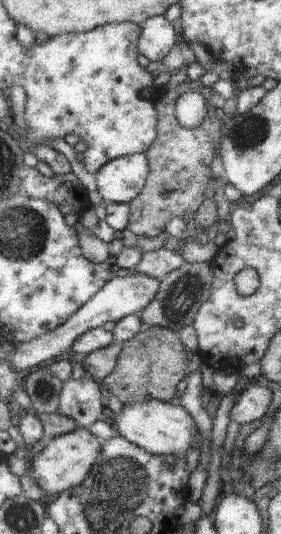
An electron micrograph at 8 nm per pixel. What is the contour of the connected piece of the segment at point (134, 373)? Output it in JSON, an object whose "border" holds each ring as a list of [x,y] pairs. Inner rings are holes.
{"border":[[[145,327],[131,340],[120,346],[121,352],[114,371],[102,382],[126,407],[141,401],[155,399],[170,403],[175,394],[179,394],[186,381],[186,348],[176,332],[166,328]]]}

